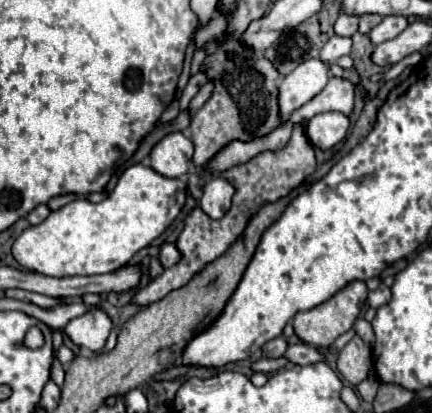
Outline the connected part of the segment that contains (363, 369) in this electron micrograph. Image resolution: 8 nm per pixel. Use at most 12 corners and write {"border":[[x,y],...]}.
{"border":[[355,336],[341,352],[337,370],[357,386],[369,378],[371,350]]}

